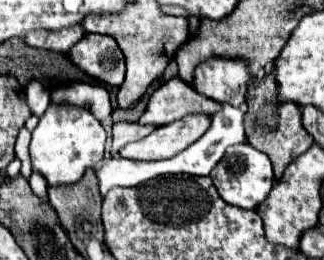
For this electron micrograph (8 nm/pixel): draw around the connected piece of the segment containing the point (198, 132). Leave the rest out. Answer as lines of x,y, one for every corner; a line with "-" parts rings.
205,113
187,115
179,121
153,129
151,135
147,135
137,143
129,143
119,151
119,155
137,161
169,159
187,149
191,141
197,141
207,131
207,125
211,125
211,115

